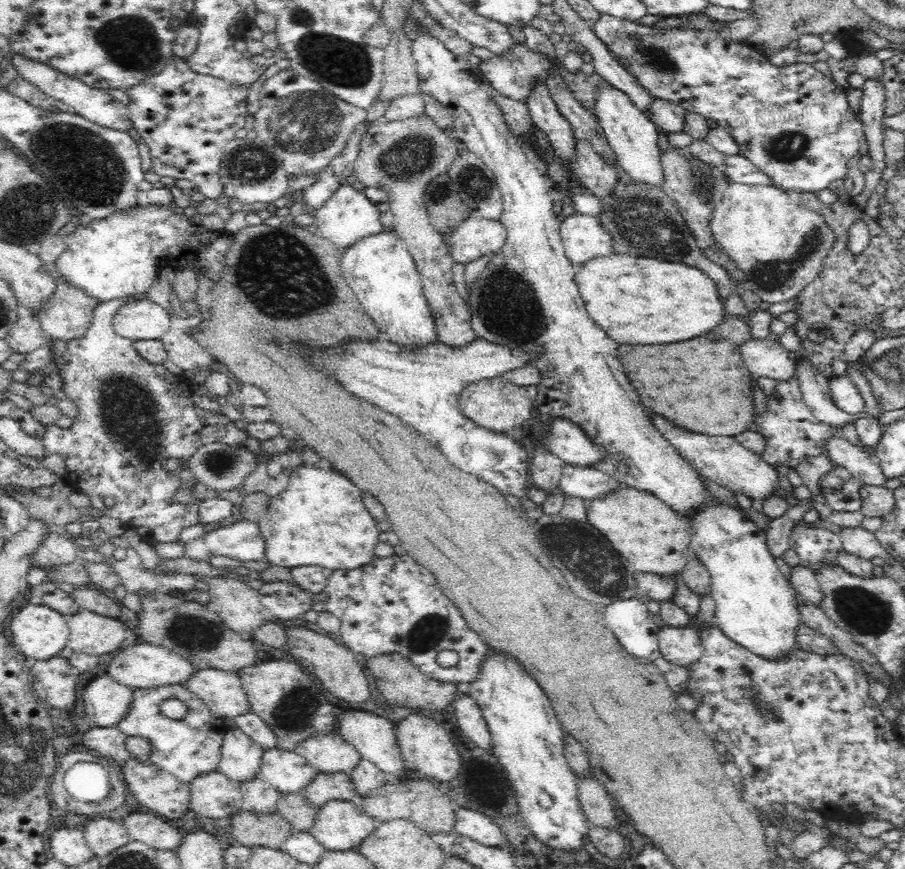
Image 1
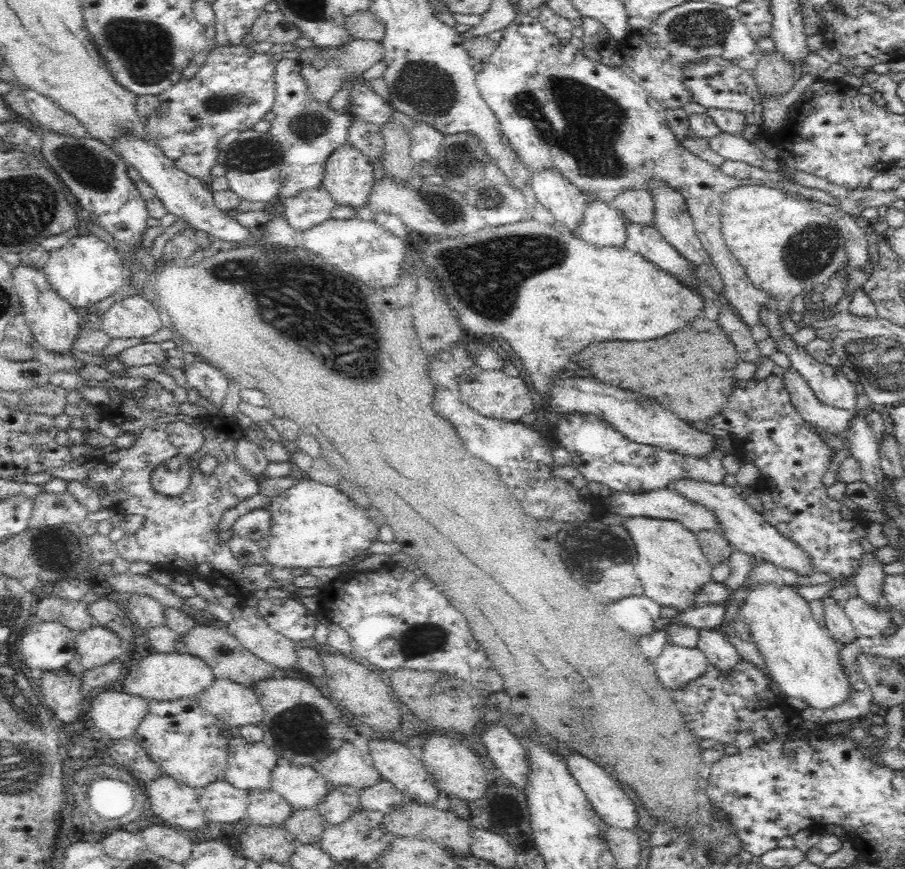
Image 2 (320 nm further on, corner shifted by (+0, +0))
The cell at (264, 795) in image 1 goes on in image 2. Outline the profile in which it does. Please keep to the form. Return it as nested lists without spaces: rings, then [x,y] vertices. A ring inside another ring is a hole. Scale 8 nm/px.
[[[252,790],[249,792],[246,820],[258,826],[284,826],[293,808],[272,790]]]

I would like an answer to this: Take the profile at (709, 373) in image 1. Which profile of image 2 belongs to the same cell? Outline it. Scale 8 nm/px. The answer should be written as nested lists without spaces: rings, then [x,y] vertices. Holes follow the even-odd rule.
[[[706,316],[704,320],[696,318],[696,322],[692,322],[690,326],[652,342],[594,342],[571,358],[571,362],[587,368],[596,380],[638,392],[642,396],[650,396],[658,400],[664,408],[678,414],[678,418],[688,422],[704,422],[720,414],[733,391],[736,380],[733,370],[738,361],[739,354],[726,331],[720,327],[718,321],[710,320]]]

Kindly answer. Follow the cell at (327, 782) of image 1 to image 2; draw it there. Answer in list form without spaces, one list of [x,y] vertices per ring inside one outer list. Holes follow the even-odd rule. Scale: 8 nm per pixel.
[[[352,786],[332,787],[316,809],[328,825],[340,824],[361,809],[360,792]]]

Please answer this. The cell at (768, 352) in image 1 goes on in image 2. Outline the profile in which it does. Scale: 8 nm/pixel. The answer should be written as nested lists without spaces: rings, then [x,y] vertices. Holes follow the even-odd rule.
[[[791,368],[779,372],[792,406],[805,421],[835,436],[844,437],[847,434],[851,418],[849,410],[822,404],[797,370]]]

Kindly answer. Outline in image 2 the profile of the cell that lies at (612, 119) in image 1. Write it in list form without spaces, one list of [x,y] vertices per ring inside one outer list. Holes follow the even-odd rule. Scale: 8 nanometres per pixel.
[[[655,178],[648,182],[648,192],[654,201],[655,227],[662,233],[664,240],[669,242],[692,265],[700,266],[700,264],[711,262],[710,255],[696,234],[694,220],[688,214],[682,194],[670,188],[663,180],[655,180]]]

